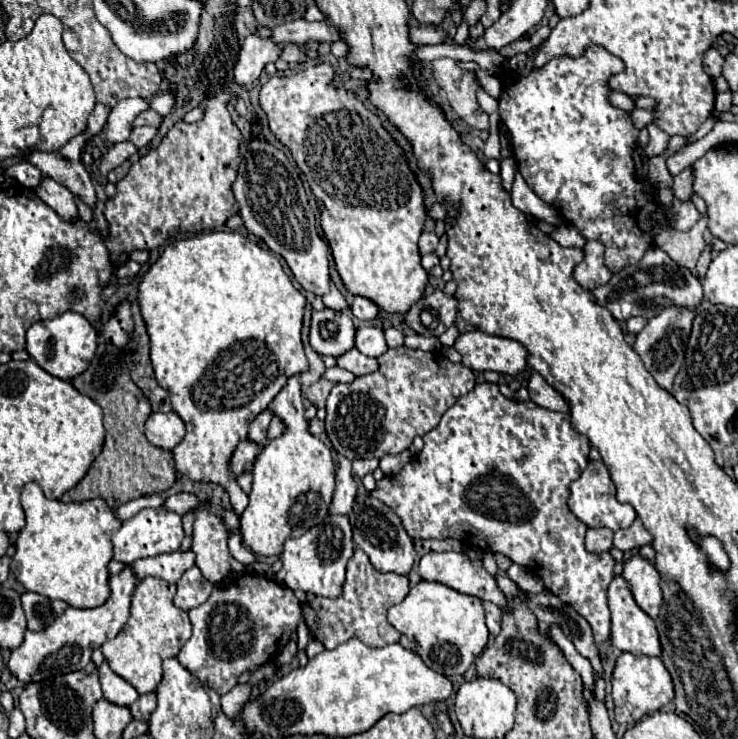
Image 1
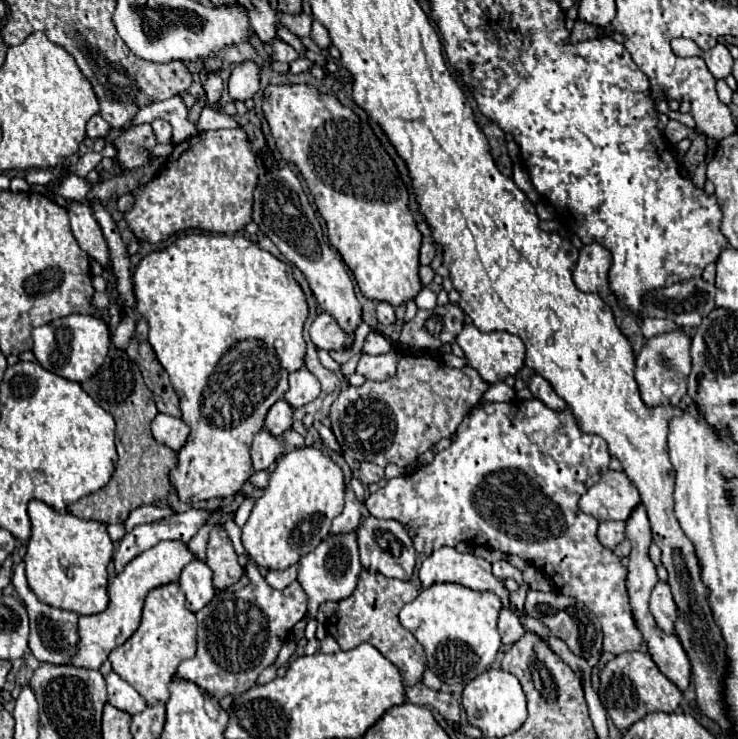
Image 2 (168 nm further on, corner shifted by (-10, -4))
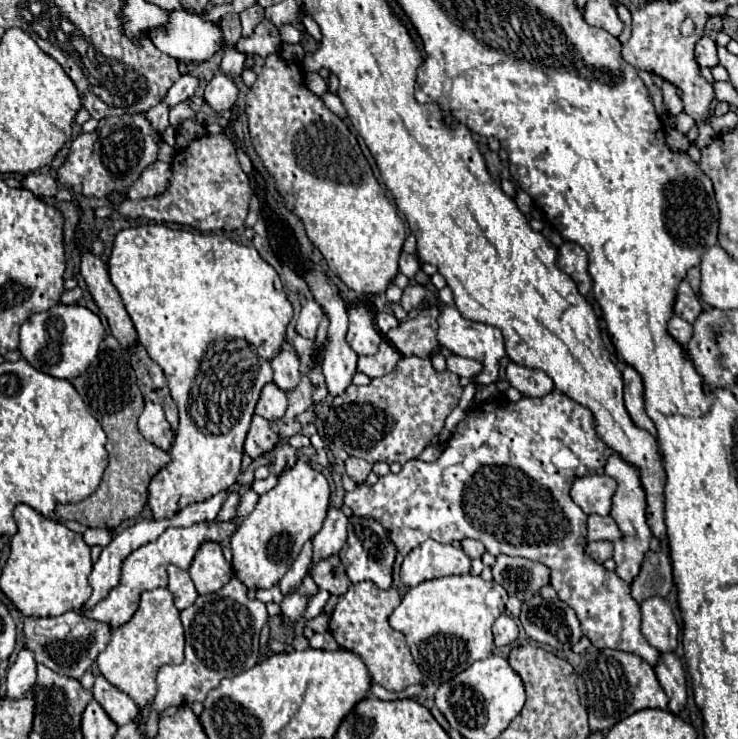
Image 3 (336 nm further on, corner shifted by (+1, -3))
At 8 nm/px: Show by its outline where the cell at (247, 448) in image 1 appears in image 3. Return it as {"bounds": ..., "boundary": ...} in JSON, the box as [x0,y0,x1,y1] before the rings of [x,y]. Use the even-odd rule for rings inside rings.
{"bounds":[244,415,278,459],"boundary":[[[254,415],[252,417],[252,425],[250,431],[246,435],[246,443],[244,443],[244,451],[252,457],[258,459],[266,453],[270,453],[278,443],[278,435],[272,431],[270,421],[266,421],[264,417]]]}

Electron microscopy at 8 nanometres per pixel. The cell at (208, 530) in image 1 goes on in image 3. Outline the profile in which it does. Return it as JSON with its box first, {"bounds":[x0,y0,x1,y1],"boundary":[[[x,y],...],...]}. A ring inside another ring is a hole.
{"bounds":[188,541,230,593],"boundary":[[[204,541],[194,555],[194,561],[188,569],[196,591],[212,593],[218,591],[224,583],[230,581],[230,563],[222,555],[222,547],[216,541]]]}

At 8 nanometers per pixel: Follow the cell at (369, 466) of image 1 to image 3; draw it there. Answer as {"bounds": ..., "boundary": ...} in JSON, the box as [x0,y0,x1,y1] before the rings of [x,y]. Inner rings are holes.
{"bounds":[346,457,372,483],"boundary":[[[348,457],[346,459],[346,473],[354,483],[364,483],[370,471],[372,471],[372,465],[368,461],[358,459],[358,457]]]}

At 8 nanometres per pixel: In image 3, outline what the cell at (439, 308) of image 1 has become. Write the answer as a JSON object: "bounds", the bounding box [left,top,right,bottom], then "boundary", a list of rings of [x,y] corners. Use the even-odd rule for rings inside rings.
{"bounds":[386,307,440,357],"boundary":[[[436,307],[424,309],[418,317],[406,319],[396,329],[386,333],[386,339],[404,355],[404,357],[430,357],[436,351],[436,317],[440,311]]]}

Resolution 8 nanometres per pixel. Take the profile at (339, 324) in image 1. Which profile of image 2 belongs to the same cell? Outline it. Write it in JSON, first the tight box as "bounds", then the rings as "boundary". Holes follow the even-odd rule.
{"bounds":[309,312,351,352],"boundary":[[[321,312],[313,320],[309,334],[311,334],[313,344],[327,352],[339,352],[341,348],[349,348],[349,344],[351,344],[349,336],[343,330],[339,330],[339,324],[327,312]]]}

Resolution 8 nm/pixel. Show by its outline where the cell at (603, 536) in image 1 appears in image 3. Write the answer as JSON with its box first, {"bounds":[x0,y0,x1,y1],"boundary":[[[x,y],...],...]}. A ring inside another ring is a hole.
{"bounds":[588,515,620,541],"boundary":[[[590,515],[588,517],[588,541],[616,541],[620,539],[620,529],[614,523],[614,519],[608,517],[600,517],[600,515]]]}

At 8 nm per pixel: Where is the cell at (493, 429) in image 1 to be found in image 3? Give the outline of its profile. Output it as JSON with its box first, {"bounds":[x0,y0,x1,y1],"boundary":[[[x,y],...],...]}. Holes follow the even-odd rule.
{"bounds":[344,391,658,665],"boundary":[[[552,391],[544,399],[522,397],[516,403],[508,401],[508,405],[490,401],[480,409],[470,411],[468,417],[456,425],[456,433],[436,461],[422,463],[410,459],[404,463],[398,475],[388,473],[378,477],[376,485],[372,487],[360,483],[356,491],[346,493],[344,503],[354,511],[354,515],[368,515],[380,521],[388,529],[390,539],[400,555],[408,555],[426,539],[452,543],[470,537],[482,541],[486,551],[494,557],[500,553],[520,555],[546,565],[550,569],[550,585],[554,587],[558,599],[576,611],[582,633],[592,641],[594,647],[628,651],[640,655],[650,665],[656,665],[658,649],[650,647],[640,631],[640,605],[632,601],[628,585],[614,571],[604,569],[586,555],[588,517],[568,495],[576,477],[596,473],[596,469],[606,465],[610,455],[612,451],[594,431],[592,413],[560,391]],[[562,447],[568,447],[576,455],[580,465],[574,471],[560,471],[552,463],[552,455]]]}

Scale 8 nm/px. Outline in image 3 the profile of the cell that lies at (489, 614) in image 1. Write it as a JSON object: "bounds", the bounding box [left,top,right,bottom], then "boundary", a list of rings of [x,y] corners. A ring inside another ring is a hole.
{"bounds":[492,613,518,647],"boundary":[[[504,613],[494,621],[492,633],[494,633],[494,645],[496,647],[512,645],[518,639],[518,627],[516,627],[514,619],[510,615],[504,615]]]}

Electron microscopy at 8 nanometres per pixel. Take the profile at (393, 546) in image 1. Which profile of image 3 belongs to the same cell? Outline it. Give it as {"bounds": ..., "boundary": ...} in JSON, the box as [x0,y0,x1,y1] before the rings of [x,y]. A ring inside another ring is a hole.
{"bounds":[340,517,396,589],"boundary":[[[350,517],[348,539],[340,549],[340,559],[346,565],[346,573],[352,583],[374,581],[380,589],[388,589],[392,585],[392,565],[396,559],[396,547],[392,545],[388,531],[376,519]]]}

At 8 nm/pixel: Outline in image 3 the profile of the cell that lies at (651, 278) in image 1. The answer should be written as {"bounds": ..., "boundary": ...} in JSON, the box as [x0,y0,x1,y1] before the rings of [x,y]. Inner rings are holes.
{"bounds":[674,279,702,323],"boundary":[[[684,279],[678,285],[678,293],[676,293],[676,301],[674,301],[674,315],[686,319],[688,323],[694,323],[696,317],[700,315],[700,311],[702,311],[700,301],[698,301],[696,293],[692,291],[692,287],[688,285],[688,281]]]}

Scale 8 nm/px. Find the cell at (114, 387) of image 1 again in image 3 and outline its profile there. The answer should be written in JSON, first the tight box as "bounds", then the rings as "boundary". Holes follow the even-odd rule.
{"bounds":[54,349,170,527],"boundary":[[[104,349],[98,353],[96,361],[76,379],[72,379],[74,389],[84,399],[90,413],[100,421],[106,437],[108,437],[108,451],[110,463],[104,471],[104,477],[98,489],[80,503],[66,503],[54,509],[58,519],[76,519],[86,527],[118,527],[124,519],[132,519],[142,513],[148,503],[148,483],[152,475],[156,475],[168,461],[170,455],[160,447],[146,441],[136,421],[144,411],[144,399],[136,385],[134,371],[130,367],[128,355],[124,351]]]}

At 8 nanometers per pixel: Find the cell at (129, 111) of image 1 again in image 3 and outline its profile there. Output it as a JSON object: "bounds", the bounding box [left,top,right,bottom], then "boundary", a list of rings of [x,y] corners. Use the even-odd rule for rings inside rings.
{"bounds":[162,75,198,109],"boundary":[[[182,75],[166,93],[166,97],[162,99],[170,109],[176,107],[182,101],[188,101],[188,97],[194,93],[194,89],[198,87],[198,79],[192,75]]]}

